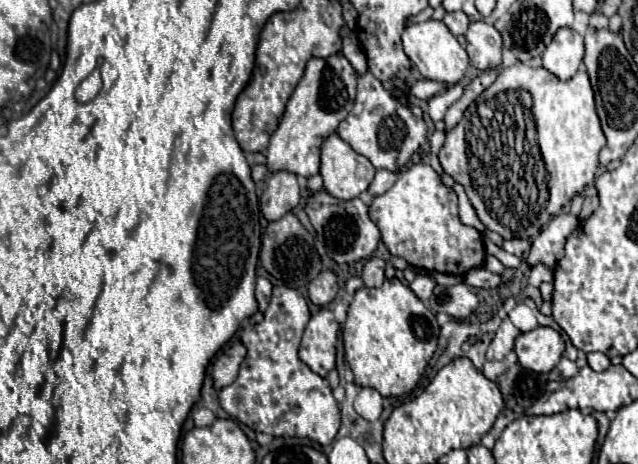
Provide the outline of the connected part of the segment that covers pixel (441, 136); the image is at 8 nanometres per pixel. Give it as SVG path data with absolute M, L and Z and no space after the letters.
M435 130L430 137L430 165L432 168L441 176L444 172L441 165L439 164L438 153L440 151L440 147L443 146L446 139L446 133L443 131Z

